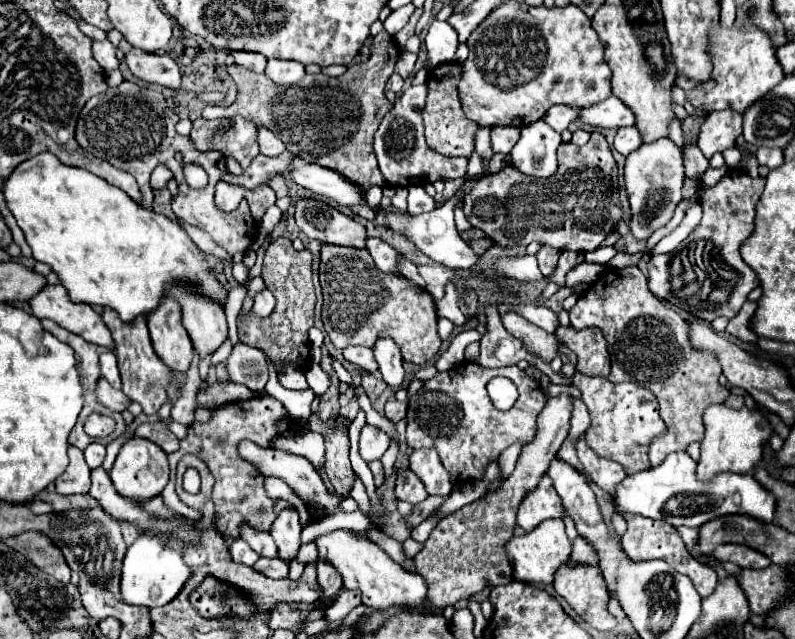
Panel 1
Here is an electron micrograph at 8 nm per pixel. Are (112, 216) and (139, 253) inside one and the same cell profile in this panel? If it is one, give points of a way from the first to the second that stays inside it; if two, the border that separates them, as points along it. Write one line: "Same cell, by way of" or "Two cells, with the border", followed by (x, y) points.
Same cell, by way of (124, 233)

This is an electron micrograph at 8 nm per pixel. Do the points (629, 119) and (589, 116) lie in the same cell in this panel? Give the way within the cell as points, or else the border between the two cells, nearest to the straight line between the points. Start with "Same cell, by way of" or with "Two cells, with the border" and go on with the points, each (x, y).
Same cell, by way of (623, 112)

